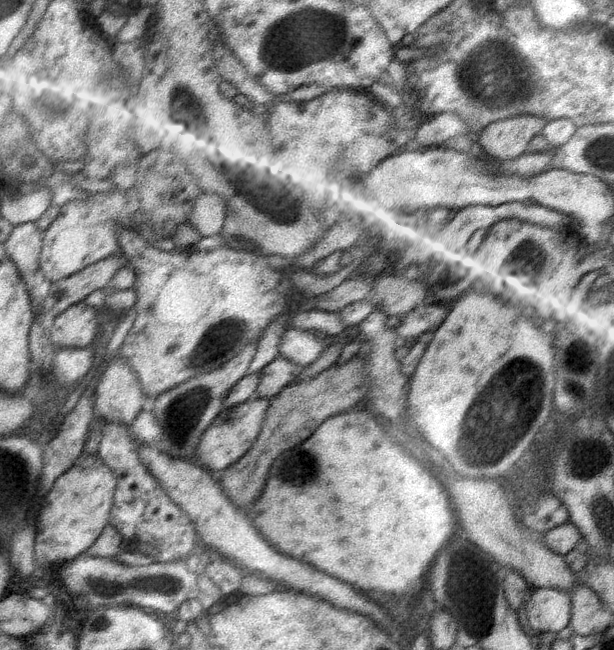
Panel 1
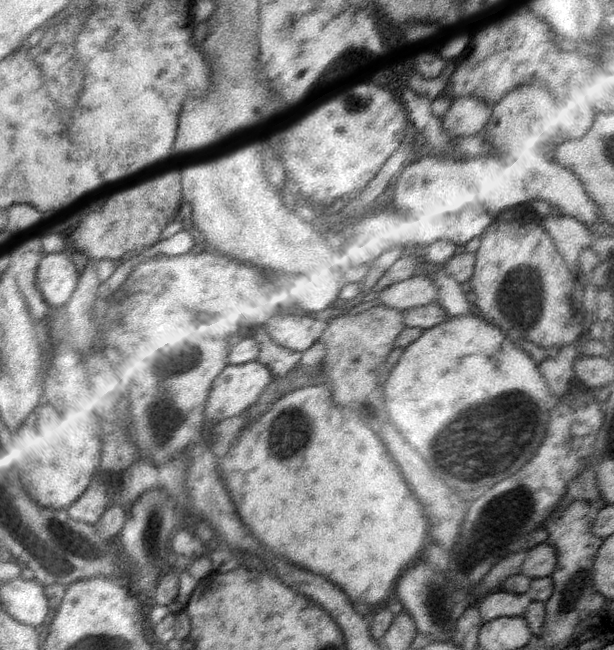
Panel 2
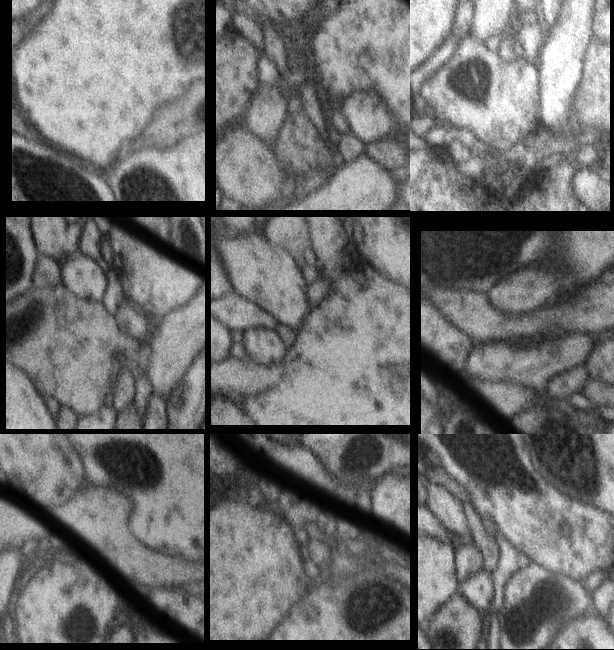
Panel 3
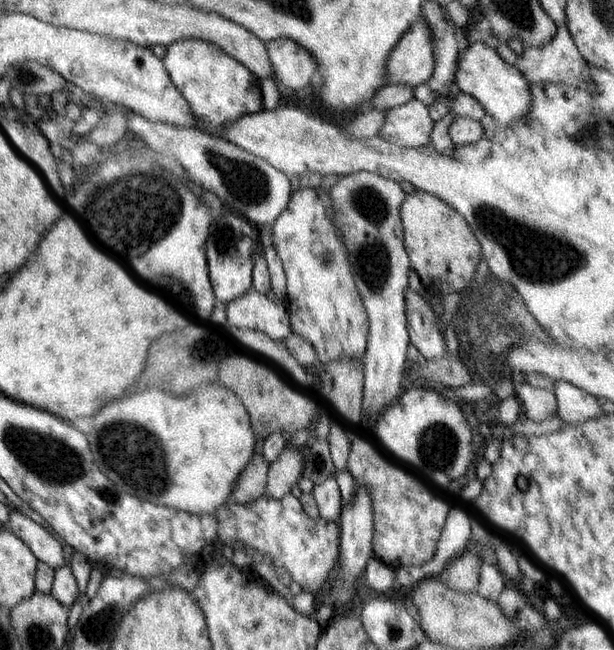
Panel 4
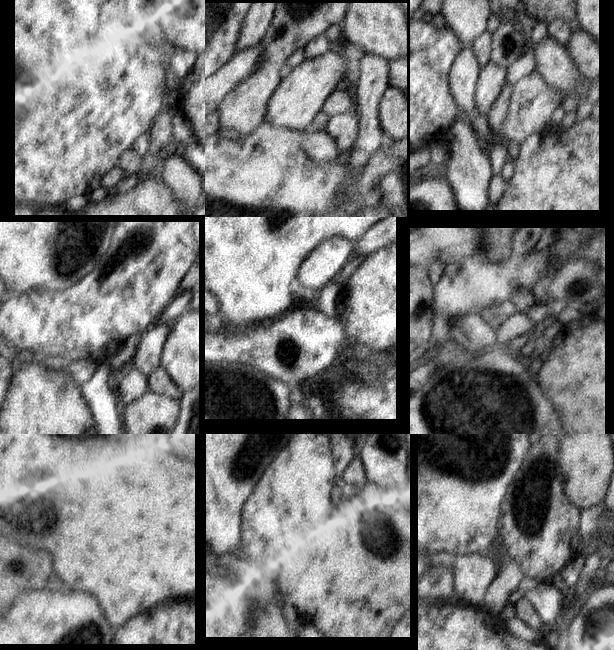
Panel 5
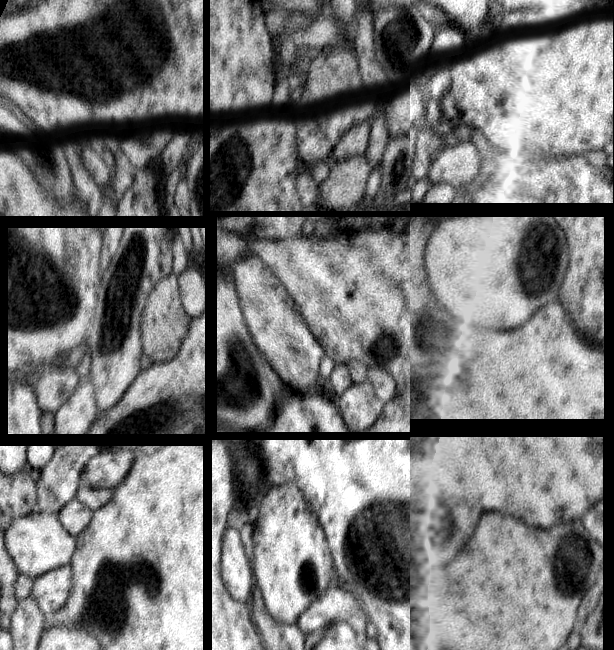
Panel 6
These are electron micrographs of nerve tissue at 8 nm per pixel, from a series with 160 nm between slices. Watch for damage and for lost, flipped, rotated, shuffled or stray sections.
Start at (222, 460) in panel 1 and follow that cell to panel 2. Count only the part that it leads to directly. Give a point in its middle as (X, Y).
(240, 383)

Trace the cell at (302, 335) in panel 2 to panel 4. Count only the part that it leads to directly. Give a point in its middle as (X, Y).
(250, 311)

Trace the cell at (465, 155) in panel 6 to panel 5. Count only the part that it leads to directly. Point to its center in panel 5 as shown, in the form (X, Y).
(552, 64)

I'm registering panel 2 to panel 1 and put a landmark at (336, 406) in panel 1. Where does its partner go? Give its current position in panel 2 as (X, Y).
(317, 378)

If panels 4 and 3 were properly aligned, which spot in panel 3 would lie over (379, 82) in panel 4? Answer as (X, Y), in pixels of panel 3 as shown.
(593, 317)

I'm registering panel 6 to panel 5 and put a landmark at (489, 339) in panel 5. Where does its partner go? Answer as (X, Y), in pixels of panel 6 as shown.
(371, 614)

